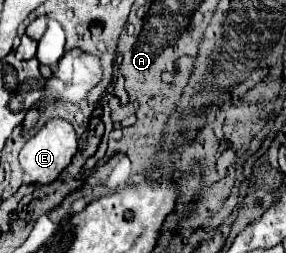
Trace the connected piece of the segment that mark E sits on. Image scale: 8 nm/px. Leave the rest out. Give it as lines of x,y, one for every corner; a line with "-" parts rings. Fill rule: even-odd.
53,118
33,138
29,138
25,142
25,146
21,148
21,154
19,154
19,162
25,170
25,174
31,178
31,182
51,184
71,164
75,152
77,152
77,134
75,134
73,126
67,120

